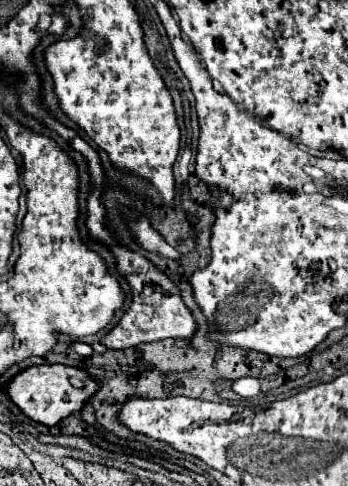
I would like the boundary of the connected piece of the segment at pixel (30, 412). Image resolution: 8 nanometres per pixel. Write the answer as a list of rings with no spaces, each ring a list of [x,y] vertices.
[[[33,365],[17,373],[5,383],[5,393],[9,399],[33,421],[39,421],[47,427],[57,425],[71,413],[79,413],[83,403],[89,401],[97,391],[97,383],[83,369],[67,365]]]

